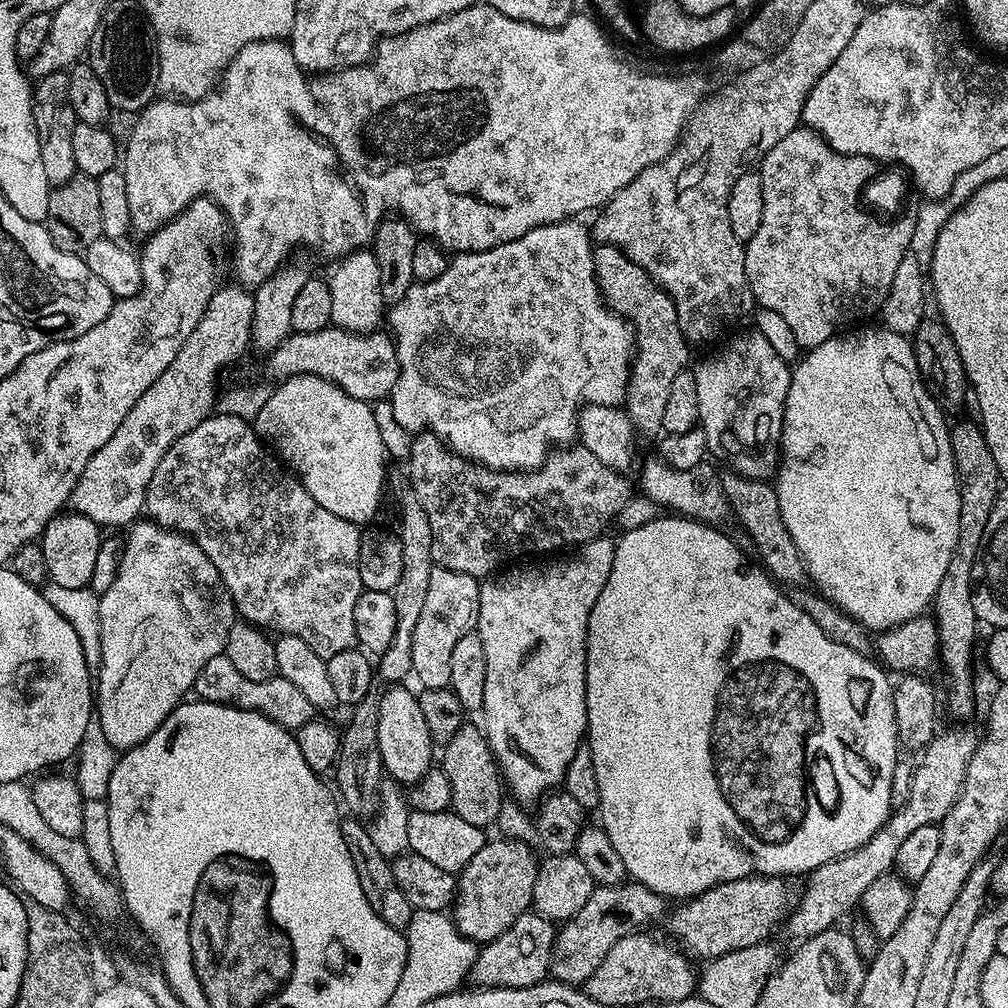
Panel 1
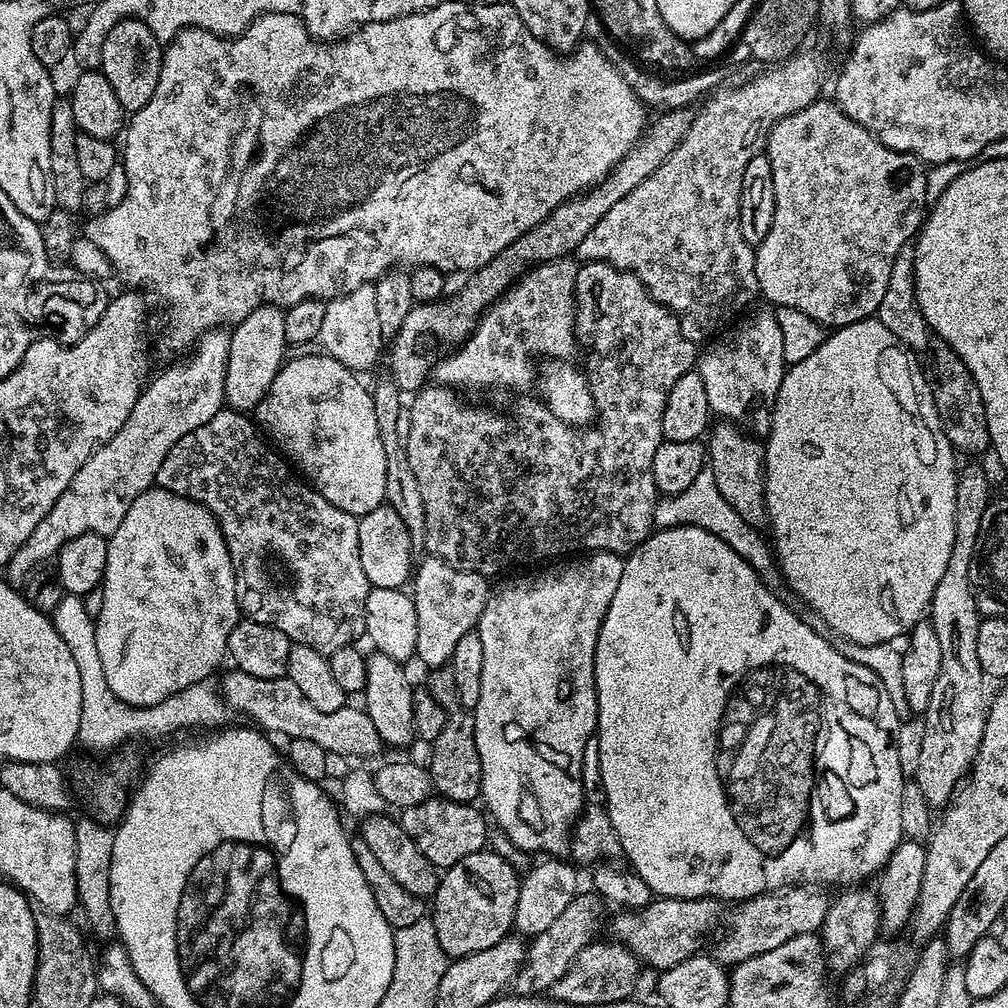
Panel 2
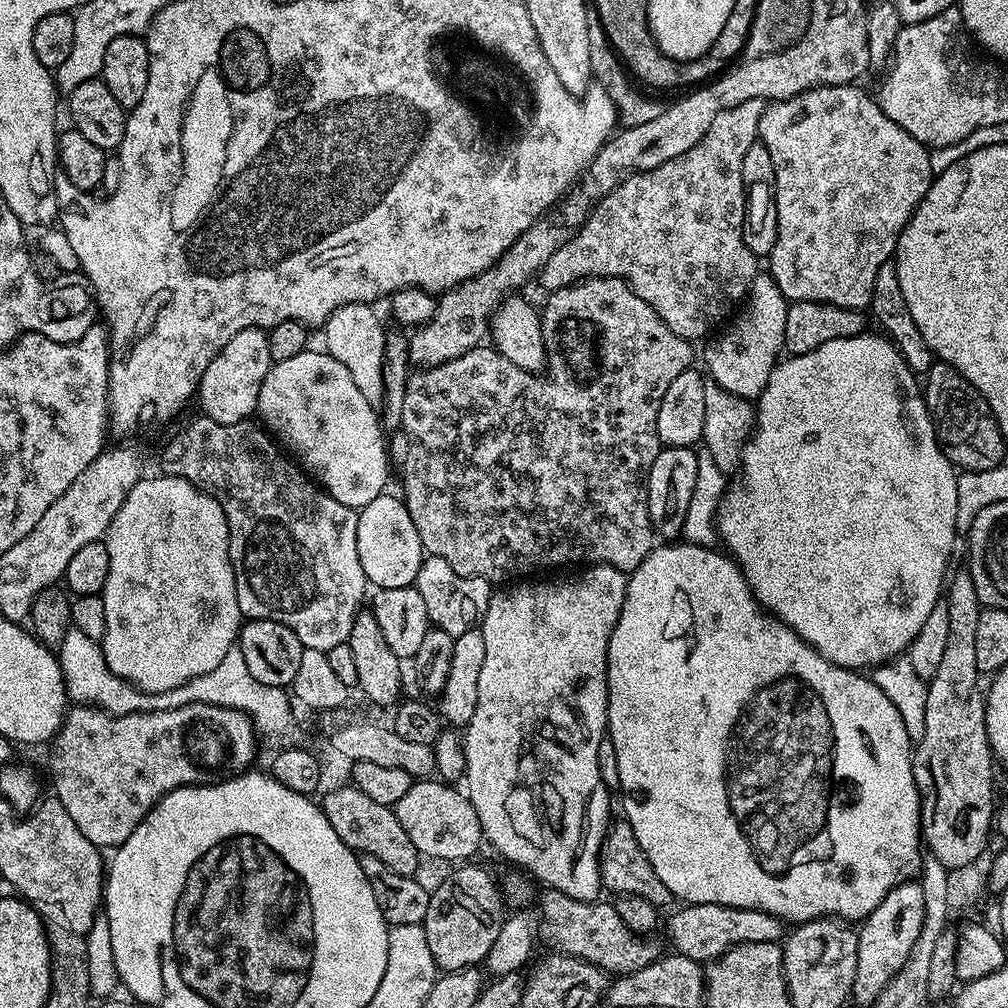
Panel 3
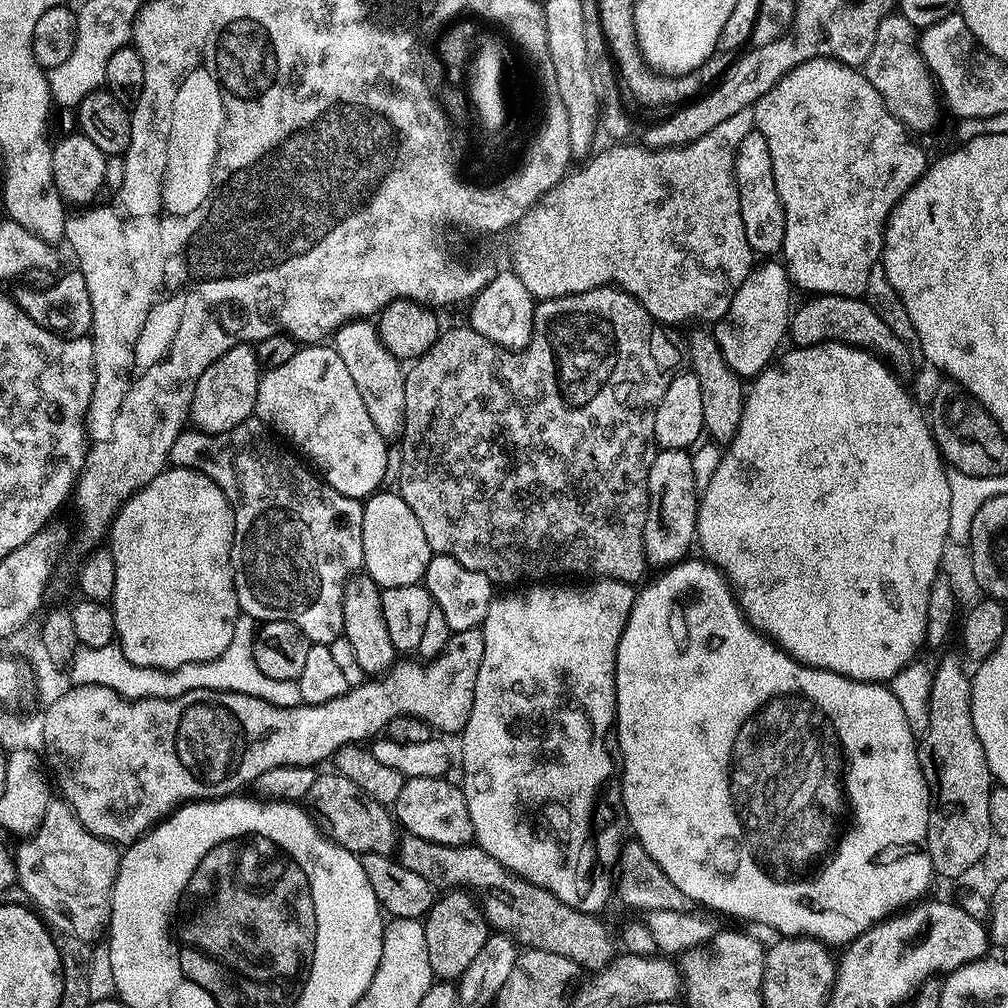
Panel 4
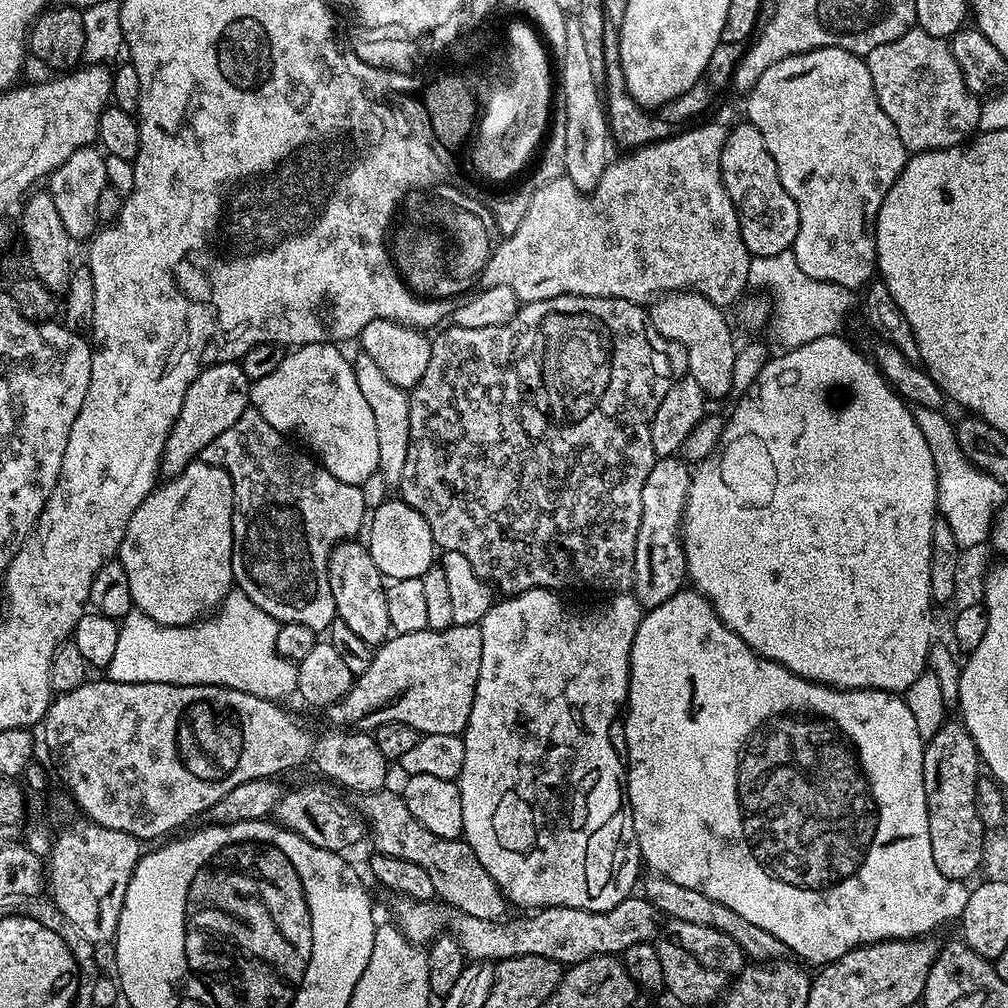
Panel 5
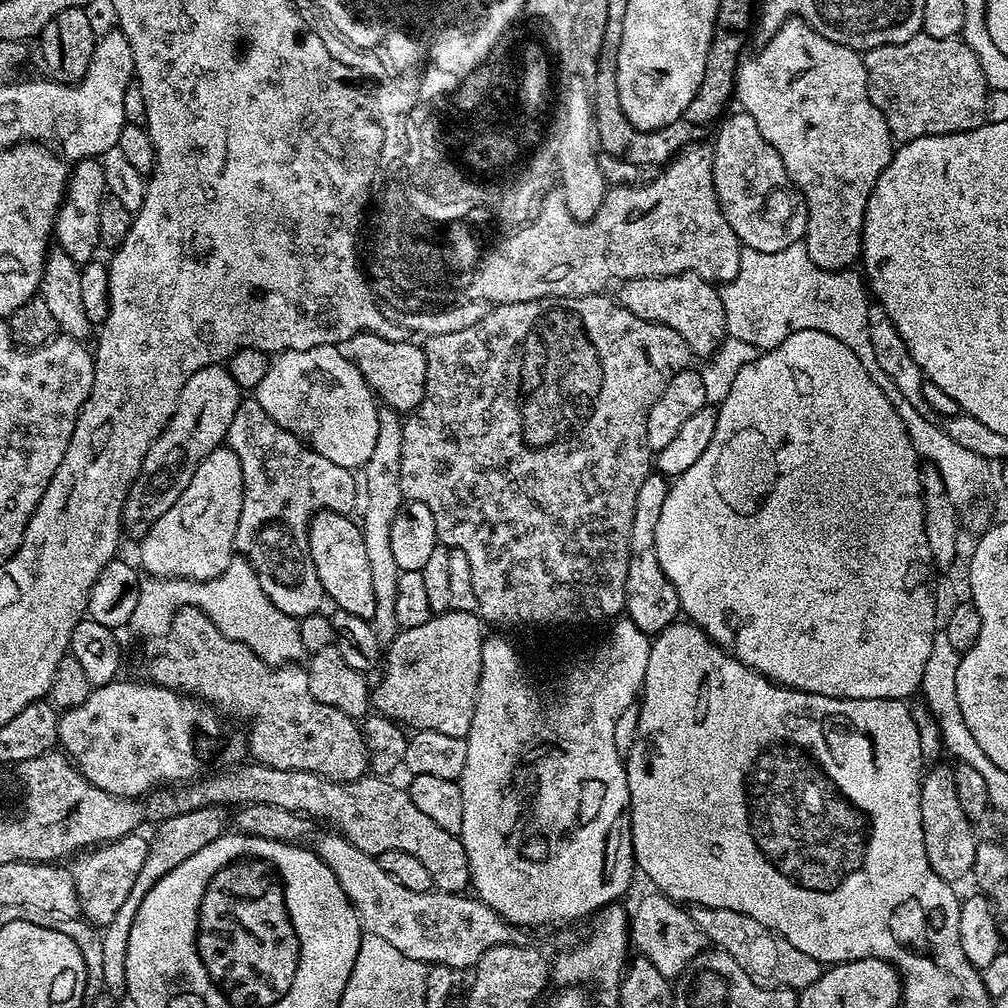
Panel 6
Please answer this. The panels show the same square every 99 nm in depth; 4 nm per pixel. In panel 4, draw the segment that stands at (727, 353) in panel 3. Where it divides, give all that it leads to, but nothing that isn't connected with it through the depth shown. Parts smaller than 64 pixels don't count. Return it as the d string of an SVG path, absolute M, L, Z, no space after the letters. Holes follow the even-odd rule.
M768 258L765 260L768 260L765 264L757 263L753 267L752 273L746 278L746 282L742 282L742 286L738 286L738 294L734 294L734 302L730 302L730 310L726 310L723 318L715 321L714 324L714 335L722 350L722 358L726 358L726 366L730 366L730 370L734 370L737 376L741 378L755 378L769 364L773 363L774 357L781 351L780 343L783 340L785 342L789 335L789 320L794 311L792 304L794 285L788 278L787 268L779 259Z

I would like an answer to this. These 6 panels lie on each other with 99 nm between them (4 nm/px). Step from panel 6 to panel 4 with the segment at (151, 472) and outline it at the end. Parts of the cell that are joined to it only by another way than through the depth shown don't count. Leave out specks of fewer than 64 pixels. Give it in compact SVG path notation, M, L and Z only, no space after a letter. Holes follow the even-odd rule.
M235 344L222 358L218 358L200 377L194 386L194 398L190 420L199 431L225 432L238 422L249 419L256 407L256 395L262 369L256 362L256 350L252 344ZM196 423L196 424L195 424Z

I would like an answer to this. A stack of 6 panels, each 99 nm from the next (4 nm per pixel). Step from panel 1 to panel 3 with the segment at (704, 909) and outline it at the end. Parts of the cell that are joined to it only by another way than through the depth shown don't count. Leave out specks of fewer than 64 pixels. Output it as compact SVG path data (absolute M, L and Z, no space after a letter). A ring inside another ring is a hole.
M545 889L540 896L539 939L555 953L578 957L610 974L632 973L658 960L662 949L652 938L640 937L630 931L615 905L602 901L578 900L562 894L561 891Z

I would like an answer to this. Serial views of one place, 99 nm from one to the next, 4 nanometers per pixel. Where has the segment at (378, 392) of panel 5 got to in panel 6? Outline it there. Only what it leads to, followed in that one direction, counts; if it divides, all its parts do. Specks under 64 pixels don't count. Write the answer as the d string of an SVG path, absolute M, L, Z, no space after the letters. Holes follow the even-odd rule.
M378 407L378 439L374 442L374 451L370 453L370 458L362 469L362 475L366 478L362 527L366 554L370 557L370 579L374 581L374 614L370 623L382 646L391 644L394 637L402 631L398 614L394 612L394 598L398 598L398 578L401 570L398 562L394 560L394 550L390 550L390 528L400 505L405 503L400 485L403 429L404 420L401 413L392 408Z

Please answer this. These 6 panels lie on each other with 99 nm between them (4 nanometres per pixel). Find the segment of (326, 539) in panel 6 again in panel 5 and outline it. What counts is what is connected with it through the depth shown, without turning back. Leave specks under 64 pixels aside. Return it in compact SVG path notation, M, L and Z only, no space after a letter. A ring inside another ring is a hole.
M355 539L343 541L332 549L328 559L330 594L334 594L334 606L338 619L346 622L362 642L379 646L390 635L390 613L386 611L386 580L380 575L374 558L367 547Z

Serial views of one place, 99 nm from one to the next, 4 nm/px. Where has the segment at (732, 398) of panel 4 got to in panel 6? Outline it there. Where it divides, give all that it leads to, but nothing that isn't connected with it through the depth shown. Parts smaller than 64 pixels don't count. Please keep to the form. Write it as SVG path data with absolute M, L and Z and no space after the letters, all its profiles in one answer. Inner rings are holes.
M680 272L676 276L643 276L625 280L619 288L618 303L621 306L638 314L638 318L678 330L697 357L713 356L726 339L726 310L722 306L717 285L703 280L696 272Z

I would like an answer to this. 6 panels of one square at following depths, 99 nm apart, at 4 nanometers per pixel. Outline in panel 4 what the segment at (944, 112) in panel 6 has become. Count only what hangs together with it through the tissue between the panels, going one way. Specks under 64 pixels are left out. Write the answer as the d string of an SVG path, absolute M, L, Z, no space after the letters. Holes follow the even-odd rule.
M893 14L882 22L874 50L870 50L870 58L862 65L862 71L870 86L878 90L882 102L886 102L888 109L902 121L905 128L913 133L928 132L939 122L942 100L938 95L938 85L920 52L917 29L904 16Z

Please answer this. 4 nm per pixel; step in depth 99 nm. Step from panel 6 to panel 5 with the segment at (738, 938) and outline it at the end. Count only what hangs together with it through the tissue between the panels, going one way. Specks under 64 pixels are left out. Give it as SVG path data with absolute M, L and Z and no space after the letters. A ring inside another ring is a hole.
M645 875L642 880L642 888L643 884L643 898L656 908L661 917L668 920L694 922L694 926L706 926L718 930L722 934L734 938L736 945L744 951L745 957L749 961L756 960L752 962L757 965L764 966L769 962L780 962L785 959L785 946L782 942L778 942L778 938L774 938L774 934L762 930L762 926L754 926L750 922L746 922L746 918L734 914L734 910L730 910L730 906L722 906L722 902L714 902L698 890L690 890L690 886L678 886L678 882L670 882L670 878L665 876Z

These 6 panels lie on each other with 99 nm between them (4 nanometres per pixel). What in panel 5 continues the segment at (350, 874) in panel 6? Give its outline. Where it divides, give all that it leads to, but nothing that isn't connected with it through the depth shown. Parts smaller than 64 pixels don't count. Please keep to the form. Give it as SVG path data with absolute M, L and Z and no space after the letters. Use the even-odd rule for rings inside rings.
M636 894L623 899L608 911L550 907L522 914L518 920L470 918L470 914L453 910L443 902L411 900L408 896L396 896L393 901L392 912L396 915L394 923L410 943L427 946L437 936L449 932L469 961L499 962L519 956L541 956L561 966L571 966L588 957L621 955L632 945L653 941L660 928L656 908Z

